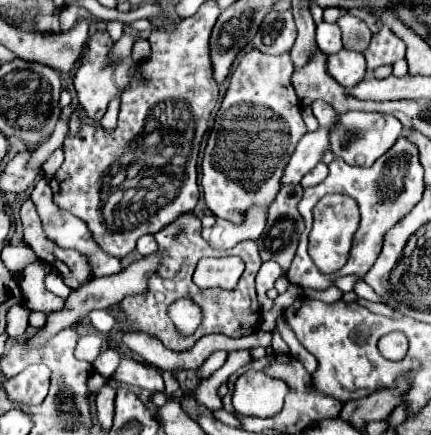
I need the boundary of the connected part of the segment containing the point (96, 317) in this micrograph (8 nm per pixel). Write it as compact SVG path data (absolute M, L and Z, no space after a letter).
M96 310L96 312L92 312L88 318L90 318L90 324L92 324L98 332L110 334L110 330L112 330L112 326L114 326L114 318L108 314L108 310Z

